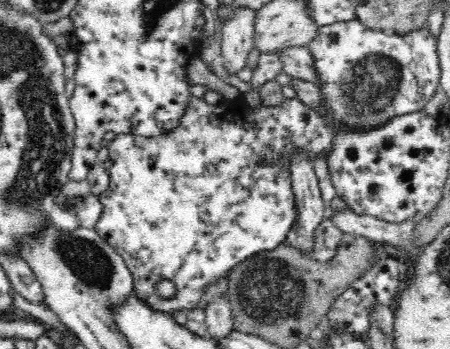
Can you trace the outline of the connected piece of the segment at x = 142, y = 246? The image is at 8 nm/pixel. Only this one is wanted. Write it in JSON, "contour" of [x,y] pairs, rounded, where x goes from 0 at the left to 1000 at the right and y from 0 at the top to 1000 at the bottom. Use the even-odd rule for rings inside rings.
{"contour":[[[533,275],[518,289],[496,284],[484,301],[467,301],[458,289],[431,278],[427,298],[420,304],[418,330],[402,350],[400,364],[391,364],[387,378],[360,395],[320,398],[302,387],[258,387],[256,398],[242,410],[242,453],[249,458],[249,476],[240,487],[242,539],[220,562],[220,579],[227,582],[227,613],[211,642],[211,662],[240,699],[260,711],[278,745],[282,765],[296,782],[298,825],[296,842],[311,874],[333,883],[356,903],[387,905],[391,894],[431,888],[447,877],[447,860],[456,854],[458,834],[482,811],[489,799],[502,797],[509,779],[533,756],[540,745],[562,728],[613,711],[629,688],[636,688],[656,648],[660,619],[660,593],[656,590],[656,562],[647,544],[642,519],[640,470],[638,487],[620,467],[629,450],[636,464],[644,444],[649,418],[669,418],[682,438],[702,450],[709,438],[724,447],[733,436],[733,375],[724,372],[724,352],[689,315],[689,307],[667,292],[667,284],[636,284],[624,307],[609,312],[604,307],[584,307],[560,315],[547,295],[544,284]],[[358,797],[380,797],[396,819],[396,842],[382,860],[356,860],[342,840],[342,819]]]}

